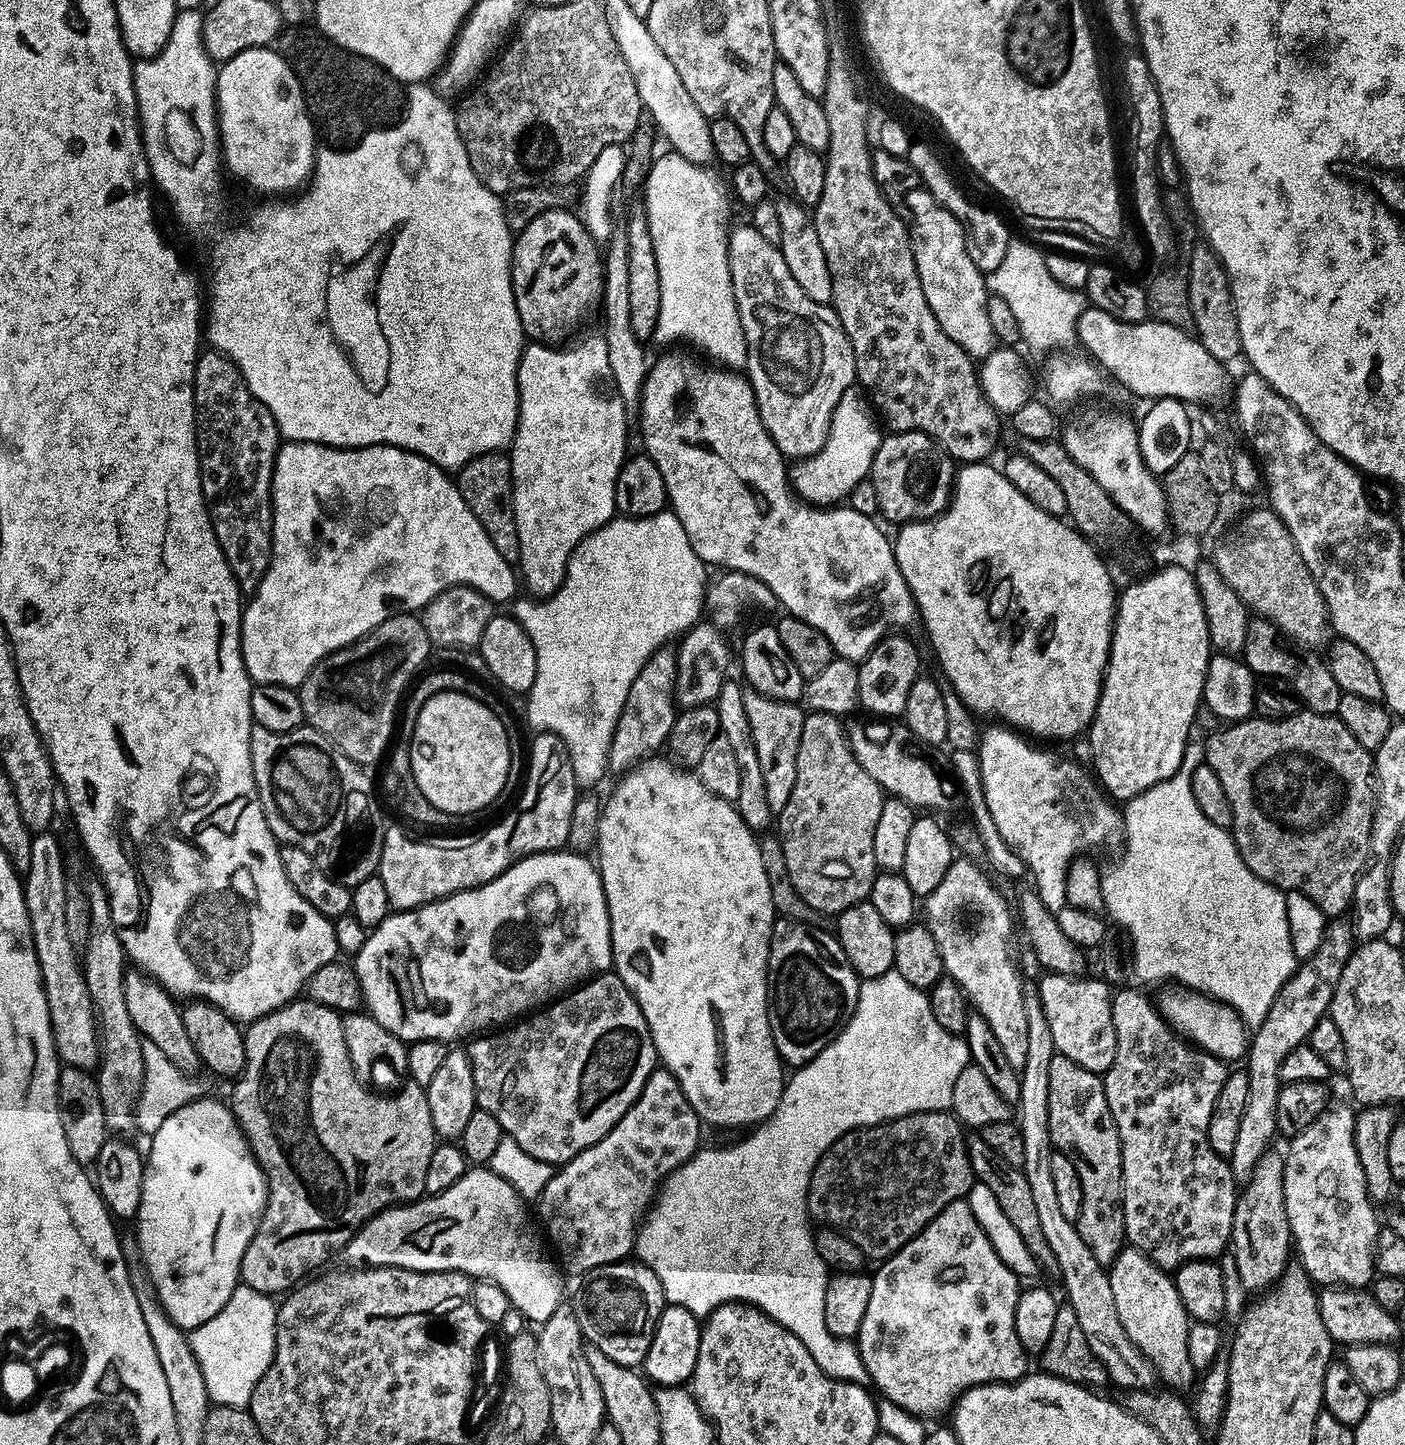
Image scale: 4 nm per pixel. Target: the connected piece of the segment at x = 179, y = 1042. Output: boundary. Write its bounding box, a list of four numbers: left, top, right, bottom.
[124,970,201,1074]

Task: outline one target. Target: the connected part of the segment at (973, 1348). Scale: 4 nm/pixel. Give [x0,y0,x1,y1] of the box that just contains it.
[858,1200,1029,1418]

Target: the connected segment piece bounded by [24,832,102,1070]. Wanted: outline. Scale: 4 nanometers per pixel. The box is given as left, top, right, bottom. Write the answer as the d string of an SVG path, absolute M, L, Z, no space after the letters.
M39 833L34 838L30 870L25 875L24 897L35 934L35 952L43 970L47 1002L51 1010L53 1034L58 1055L69 1067L93 1069L100 1060L102 1048L96 1027L96 1012L84 977L78 950L69 936L66 921L68 878L64 870L64 854L53 833Z

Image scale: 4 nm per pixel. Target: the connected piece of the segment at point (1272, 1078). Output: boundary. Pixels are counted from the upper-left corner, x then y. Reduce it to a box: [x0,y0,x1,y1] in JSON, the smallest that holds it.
[1230,918,1357,1182]

